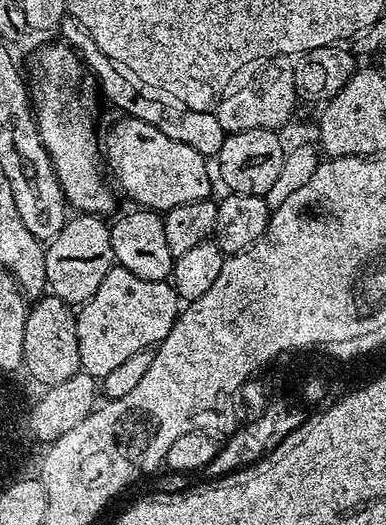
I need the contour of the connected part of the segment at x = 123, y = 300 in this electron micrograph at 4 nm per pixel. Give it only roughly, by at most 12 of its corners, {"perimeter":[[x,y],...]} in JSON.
{"perimeter":[[115,264],[76,313],[80,368],[103,379],[160,344],[168,281]]}

